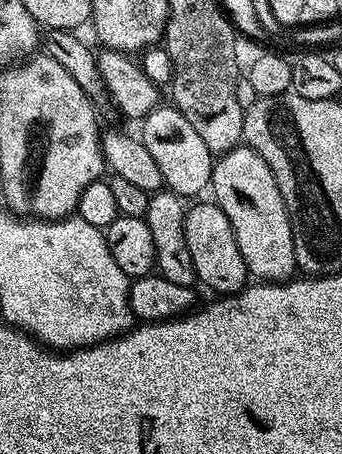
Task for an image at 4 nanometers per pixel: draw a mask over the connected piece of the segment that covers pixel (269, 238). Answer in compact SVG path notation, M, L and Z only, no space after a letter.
M240 144L231 151L222 153L214 161L210 189L214 201L231 223L246 273L262 283L284 283L292 279L297 263L290 216L274 174L258 152L248 145Z

